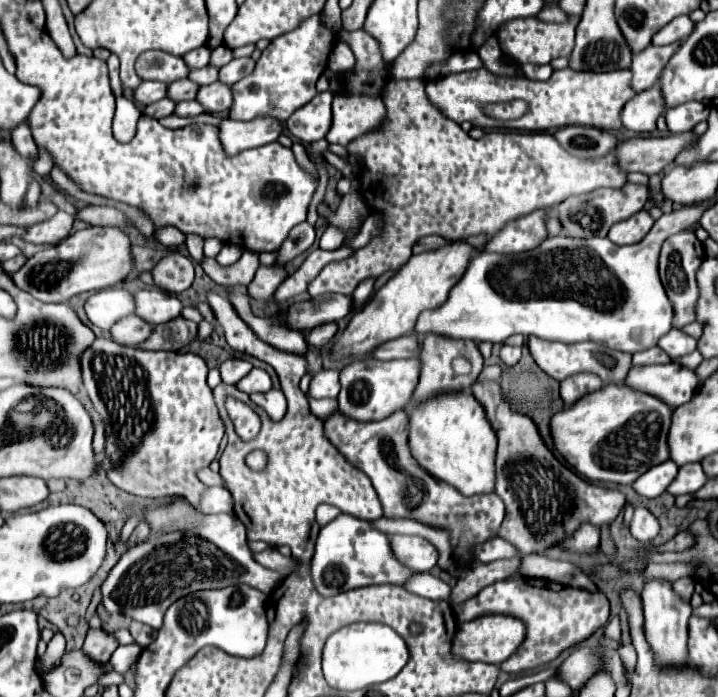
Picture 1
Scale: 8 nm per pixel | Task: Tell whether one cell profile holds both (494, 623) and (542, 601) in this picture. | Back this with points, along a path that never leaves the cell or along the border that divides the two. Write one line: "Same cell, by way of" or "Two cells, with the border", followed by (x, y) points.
Two cells, with the border (467, 622), (474, 621), (476, 618), (484, 616), (484, 614), (509, 614), (517, 616), (526, 623), (526, 639)

